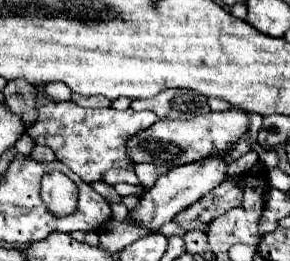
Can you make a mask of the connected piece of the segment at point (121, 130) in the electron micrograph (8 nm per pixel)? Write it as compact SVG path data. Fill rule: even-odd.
M38 87L36 97L36 121L26 129L36 145L46 145L54 151L56 159L68 165L84 183L100 181L108 169L114 167L132 167L128 155L122 155L122 143L128 135L136 135L144 127L156 123L156 115L152 111L134 111L124 109L118 111L114 107L104 109L84 109L74 101L54 101L44 95L44 87Z

